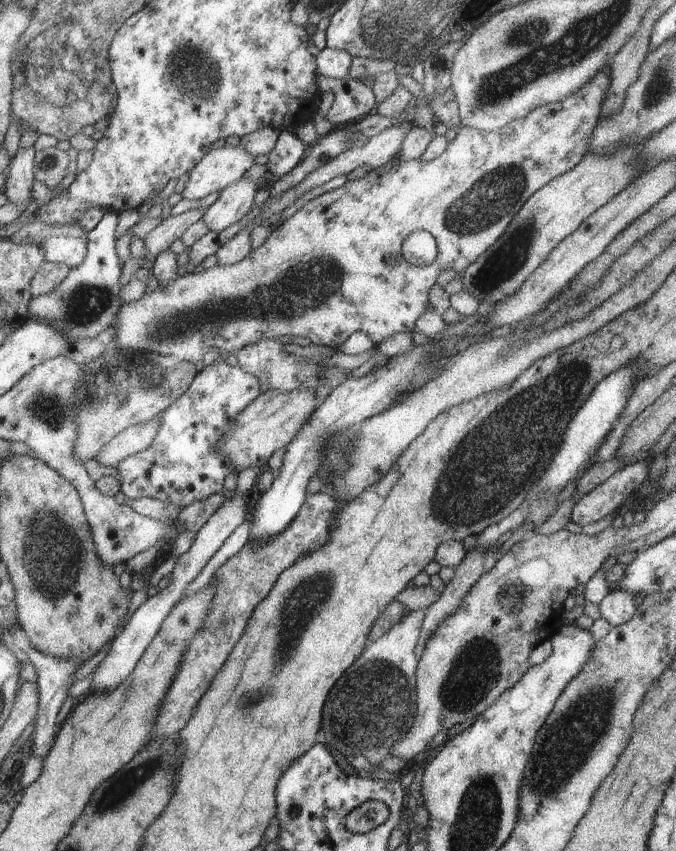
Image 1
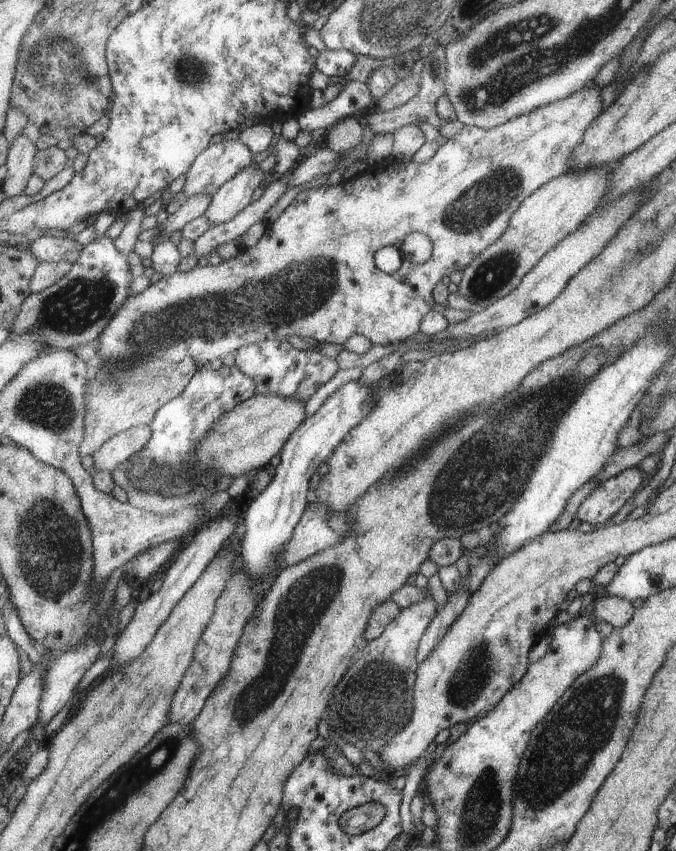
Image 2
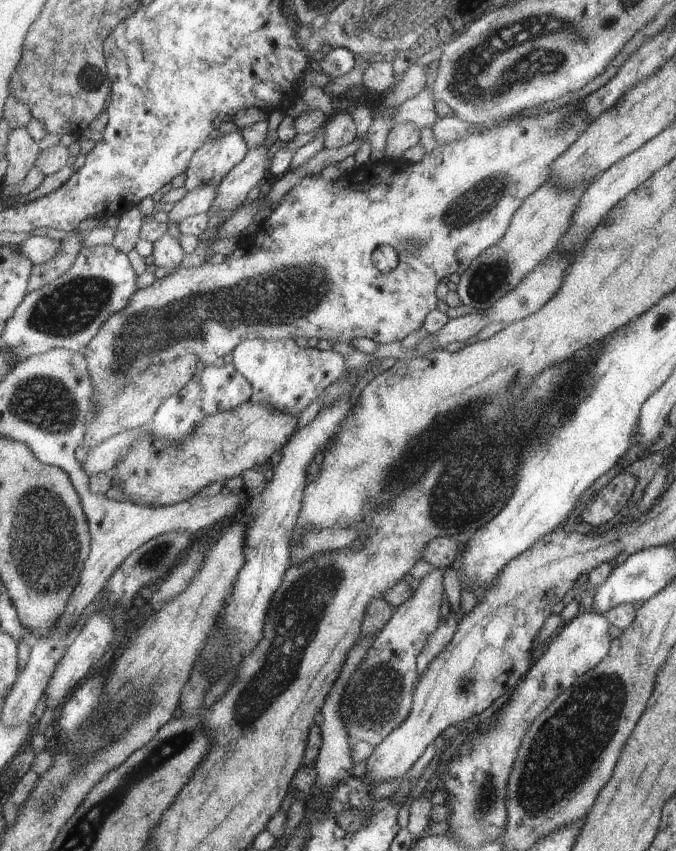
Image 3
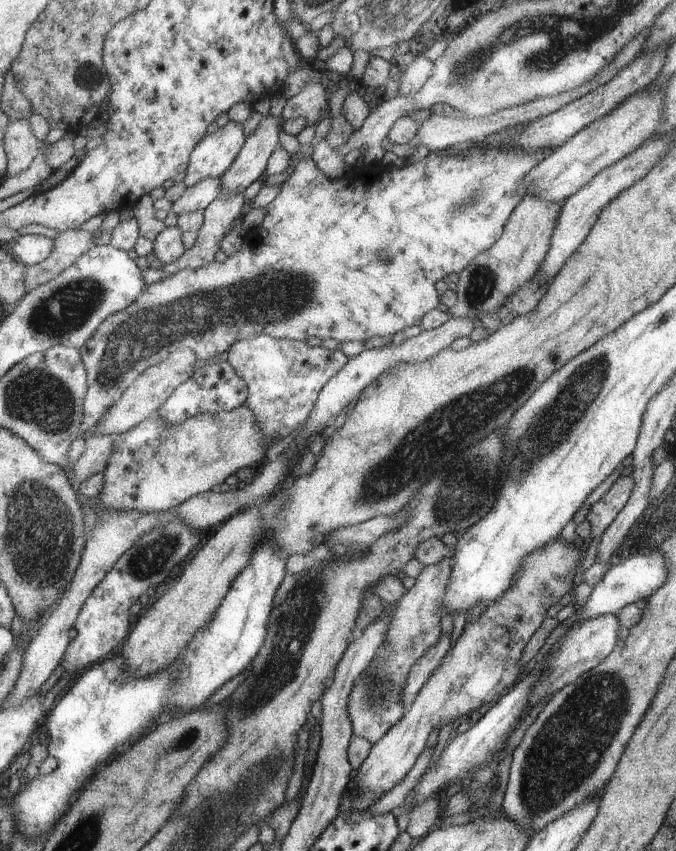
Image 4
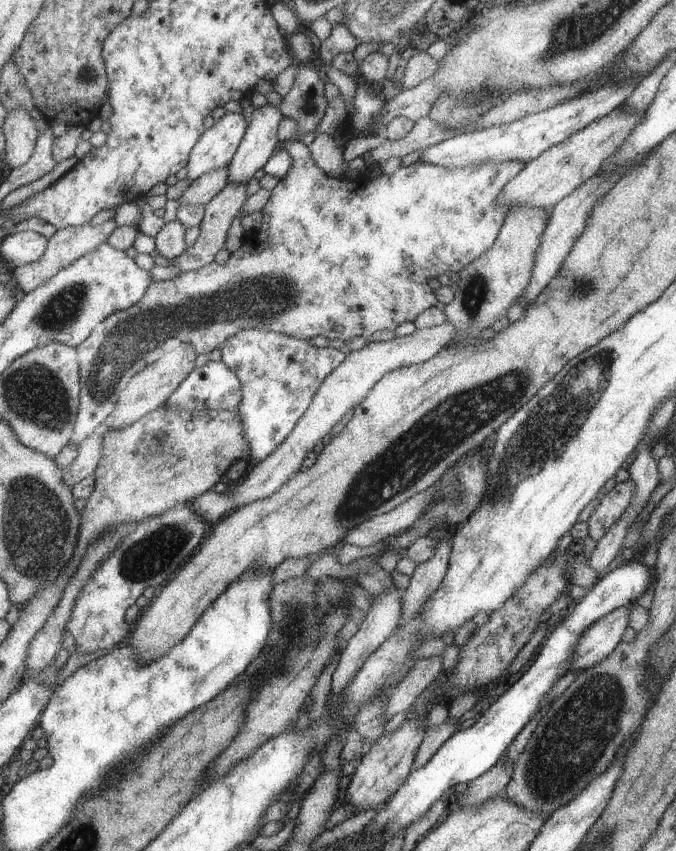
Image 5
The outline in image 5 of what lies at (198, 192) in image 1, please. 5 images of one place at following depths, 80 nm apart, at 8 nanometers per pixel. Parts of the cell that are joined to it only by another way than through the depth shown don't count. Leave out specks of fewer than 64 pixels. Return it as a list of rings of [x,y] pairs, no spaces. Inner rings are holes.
[[[226,112],[218,122],[211,122],[191,152],[186,178],[196,180],[207,172],[227,167],[238,152],[246,130],[242,114]]]

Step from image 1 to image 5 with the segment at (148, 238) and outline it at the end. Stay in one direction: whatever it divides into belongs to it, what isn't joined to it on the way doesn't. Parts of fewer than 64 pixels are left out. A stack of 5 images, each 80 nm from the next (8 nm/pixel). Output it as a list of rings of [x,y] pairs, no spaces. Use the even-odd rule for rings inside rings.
[[[227,167],[215,169],[193,180],[177,201],[180,205],[205,207],[227,184]]]

